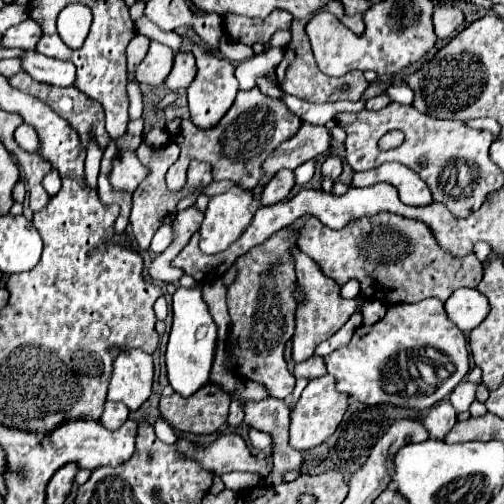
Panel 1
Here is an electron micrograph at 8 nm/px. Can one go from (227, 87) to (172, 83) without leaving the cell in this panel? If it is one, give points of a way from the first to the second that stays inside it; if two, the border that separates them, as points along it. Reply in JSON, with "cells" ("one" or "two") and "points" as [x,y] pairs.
{"cells":"two","points":[[187,89],[195,80],[198,71],[195,56],[192,53]]}

